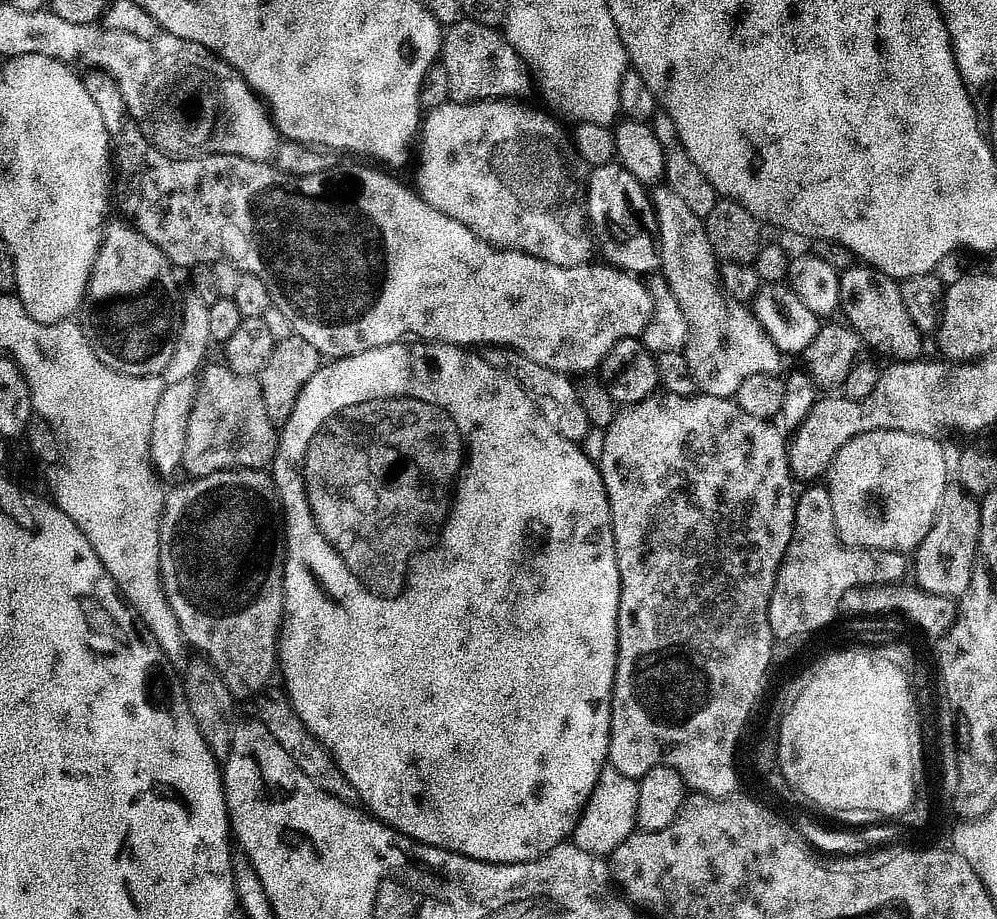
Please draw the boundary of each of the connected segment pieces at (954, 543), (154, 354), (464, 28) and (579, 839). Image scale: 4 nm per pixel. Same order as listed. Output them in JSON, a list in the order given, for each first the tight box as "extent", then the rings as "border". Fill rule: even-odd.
[{"extent":[914,486,981,598],"border":[[[952,486],[949,487],[948,495],[944,497],[944,505],[940,508],[940,513],[938,514],[938,518],[936,519],[936,525],[932,528],[932,532],[930,534],[926,534],[926,538],[922,542],[922,546],[917,548],[914,553],[914,559],[916,559],[916,579],[915,583],[918,587],[924,591],[930,593],[930,595],[939,596],[939,597],[951,597],[951,598],[959,598],[962,596],[969,595],[970,589],[974,583],[974,577],[972,575],[976,572],[976,556],[978,560],[978,553],[981,551],[980,547],[980,509],[981,505],[978,503],[977,497],[975,495],[971,495],[964,490],[964,488],[960,486]]]},{"extent":[82,271,182,377],"border":[[[173,271],[170,274],[170,282],[168,278],[158,280],[130,294],[114,294],[108,298],[96,298],[94,294],[88,294],[82,309],[82,317],[84,316],[82,327],[87,337],[100,336],[98,353],[110,370],[117,371],[118,374],[138,376],[138,362],[140,362],[144,368],[152,370],[152,376],[163,377],[166,366],[170,366],[170,358],[174,358],[178,321],[182,311],[182,292],[178,289],[178,276]]]},{"extent":[442,22,526,104],"border":[[[475,22],[453,24],[442,40],[442,68],[448,79],[448,92],[458,104],[478,104],[480,101],[500,101],[500,92],[512,95],[512,84],[504,88],[500,80],[516,76],[526,67],[520,55],[512,49],[507,39],[495,27]]]},{"extent":[576,766,640,858],"border":[[[611,766],[605,767],[590,802],[584,807],[580,824],[576,827],[576,847],[597,858],[611,857],[618,850],[618,846],[622,846],[622,842],[629,840],[637,831],[639,794],[640,785],[637,781],[618,774],[618,770]]]}]

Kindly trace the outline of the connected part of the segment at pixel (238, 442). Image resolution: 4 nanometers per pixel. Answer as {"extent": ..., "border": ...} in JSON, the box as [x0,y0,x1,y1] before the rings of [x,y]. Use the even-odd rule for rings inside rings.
{"extent":[183,363,278,478],"border":[[[209,363],[199,377],[199,392],[190,414],[189,433],[186,434],[186,450],[183,471],[197,478],[218,474],[232,469],[267,469],[275,461],[278,451],[278,428],[266,410],[259,379],[239,376],[235,367],[227,363]]]}

